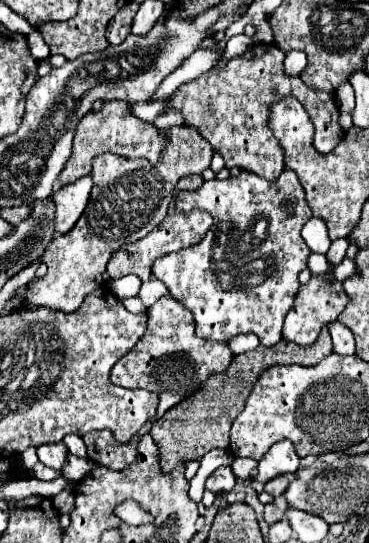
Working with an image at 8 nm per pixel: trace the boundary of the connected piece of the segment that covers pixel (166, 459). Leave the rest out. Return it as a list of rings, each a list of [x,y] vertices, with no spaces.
[[[324,326],[318,340],[310,346],[298,346],[282,340],[280,344],[266,348],[258,346],[252,352],[234,356],[230,368],[222,374],[212,374],[202,390],[198,390],[192,398],[186,398],[180,406],[174,406],[170,412],[166,412],[164,418],[156,420],[150,434],[156,440],[160,448],[160,458],[164,470],[172,470],[178,460],[188,462],[202,458],[212,448],[228,448],[230,446],[230,426],[236,420],[236,416],[242,412],[246,398],[258,378],[258,374],[274,364],[302,364],[302,366],[314,366],[322,358],[332,354],[332,340],[328,334],[328,328]]]

